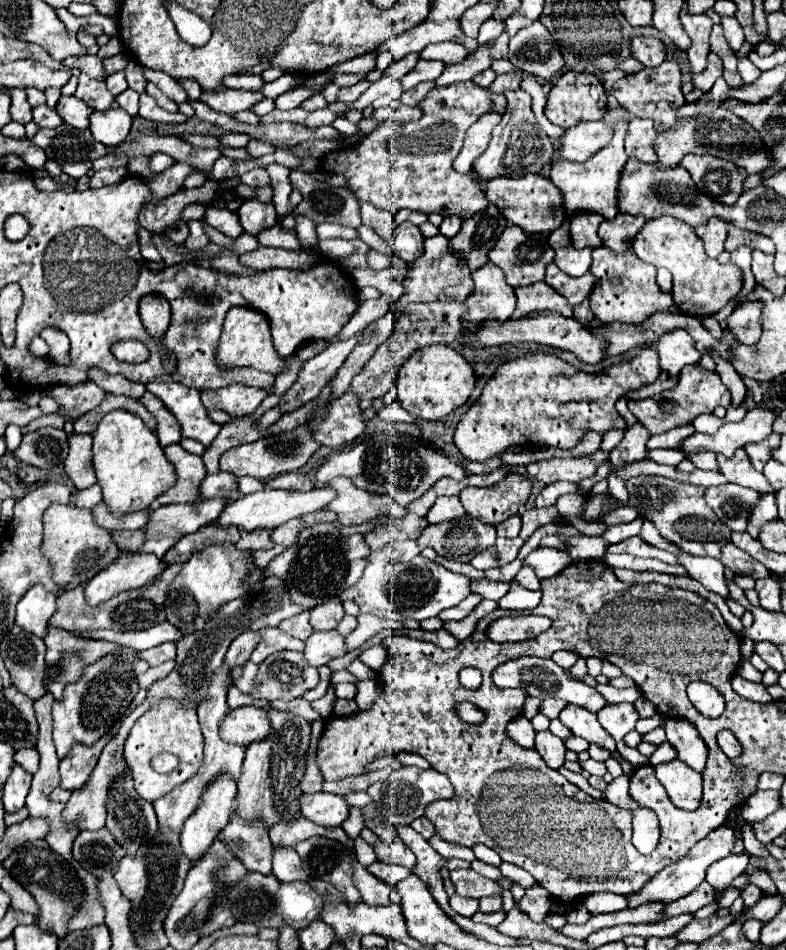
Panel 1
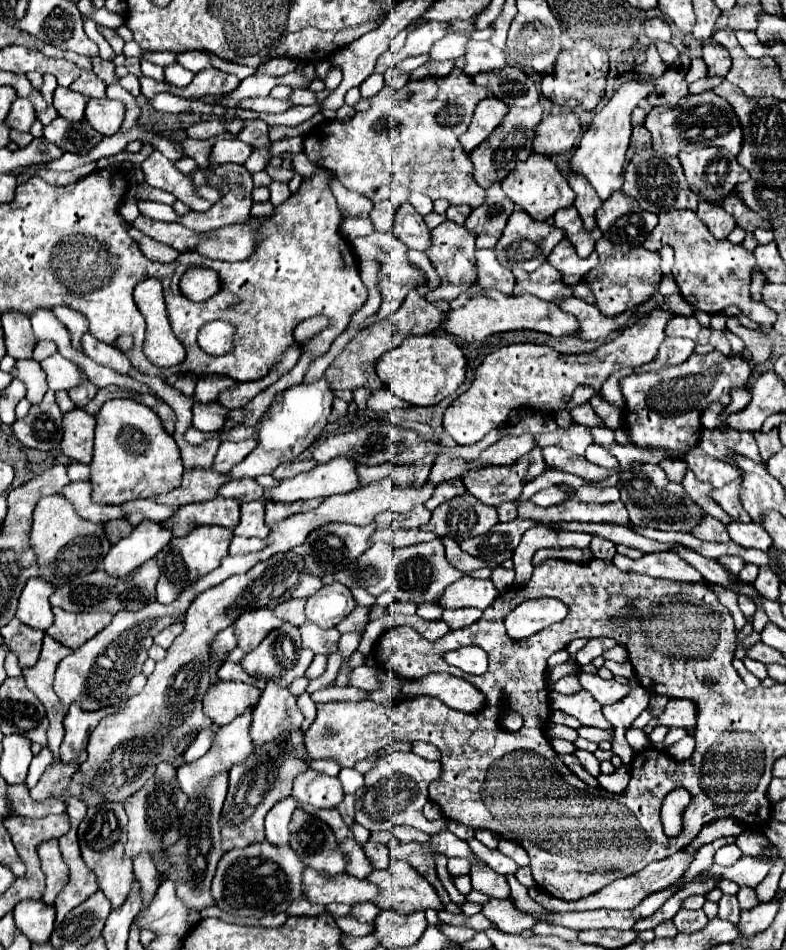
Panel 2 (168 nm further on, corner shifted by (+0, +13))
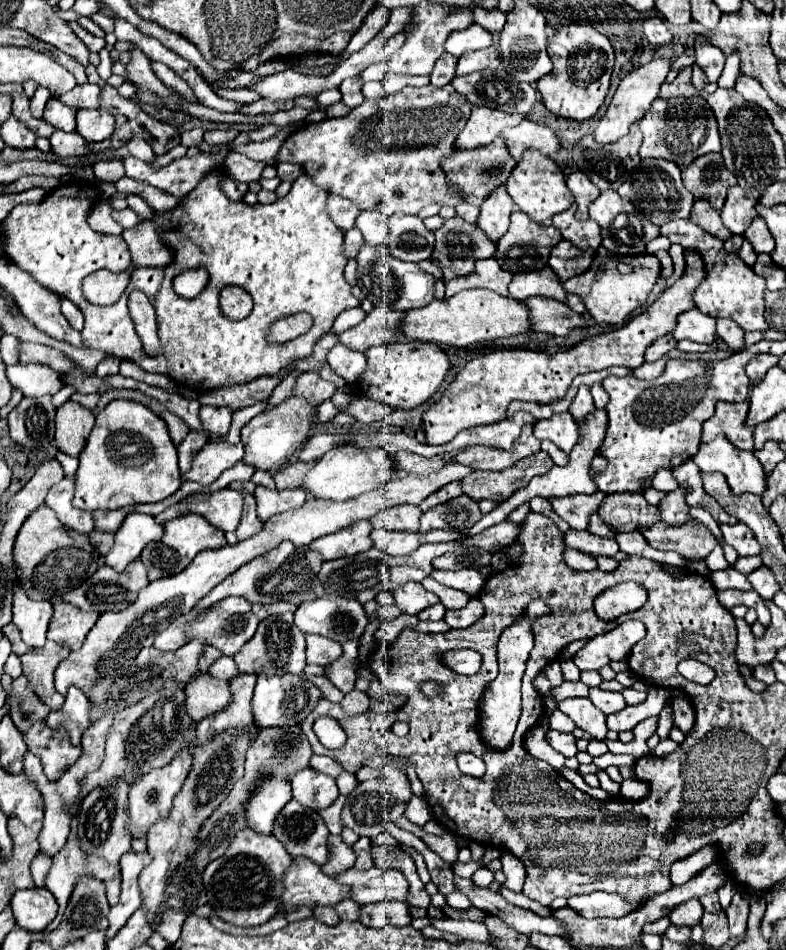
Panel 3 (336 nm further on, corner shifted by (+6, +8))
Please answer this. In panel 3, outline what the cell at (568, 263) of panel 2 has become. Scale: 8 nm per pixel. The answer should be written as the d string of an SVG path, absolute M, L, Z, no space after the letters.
M568 240L558 242L552 252L550 252L550 260L548 266L558 274L558 278L564 282L574 274L582 274L590 268L592 264L592 250L584 252L580 248L576 248L574 244L570 244Z

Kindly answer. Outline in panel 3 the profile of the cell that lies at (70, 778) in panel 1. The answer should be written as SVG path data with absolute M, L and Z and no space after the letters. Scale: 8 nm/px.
M70 686L68 694L66 694L64 706L60 710L56 710L56 712L50 712L46 722L52 728L56 728L58 724L62 724L64 730L70 734L72 744L80 744L82 732L86 732L86 728L90 726L90 714L88 714L88 698L86 698L86 694L80 688Z

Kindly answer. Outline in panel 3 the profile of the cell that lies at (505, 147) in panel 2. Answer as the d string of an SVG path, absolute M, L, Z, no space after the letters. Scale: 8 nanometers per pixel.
M496 138L488 148L482 150L456 150L452 156L442 158L440 168L446 174L446 184L448 186L458 186L462 190L462 196L466 202L480 206L482 200L486 200L486 196L490 196L490 192L498 186L502 186L510 172L514 170L514 160L512 156L506 152L506 144L502 138Z

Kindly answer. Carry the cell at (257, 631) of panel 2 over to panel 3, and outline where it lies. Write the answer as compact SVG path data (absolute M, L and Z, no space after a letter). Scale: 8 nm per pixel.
M228 596L226 600L220 600L218 604L206 608L206 612L198 612L198 616L188 612L188 614L176 618L162 634L158 634L154 646L158 650L166 652L166 650L178 650L186 642L190 642L190 640L202 640L204 644L216 646L224 654L234 656L246 644L246 640L250 640L250 636L254 636L254 632L258 628L258 622L260 620L252 614L250 602L246 598L242 598L242 596Z

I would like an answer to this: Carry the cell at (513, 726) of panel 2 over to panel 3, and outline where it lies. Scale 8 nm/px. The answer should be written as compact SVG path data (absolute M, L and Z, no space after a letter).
M532 600L526 616L522 620L518 620L518 624L512 624L510 628L506 628L506 632L500 636L498 642L498 664L500 664L500 672L494 678L494 682L486 688L482 700L480 700L480 736L482 740L494 748L494 750L506 750L512 742L518 718L520 718L520 684L522 684L522 676L524 676L524 668L526 668L526 660L530 656L530 650L534 646L534 634L532 634L532 622L534 616L542 616L542 612L546 612L546 604Z

